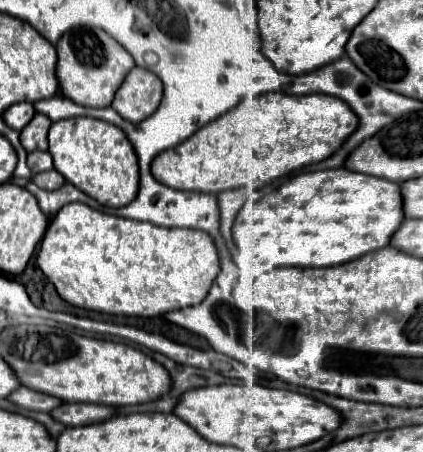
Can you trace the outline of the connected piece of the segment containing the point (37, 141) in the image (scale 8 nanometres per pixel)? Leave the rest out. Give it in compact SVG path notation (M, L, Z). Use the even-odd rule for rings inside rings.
M36 114L32 122L20 132L20 142L26 148L26 152L32 150L48 150L48 130L52 126L52 120L44 114Z

